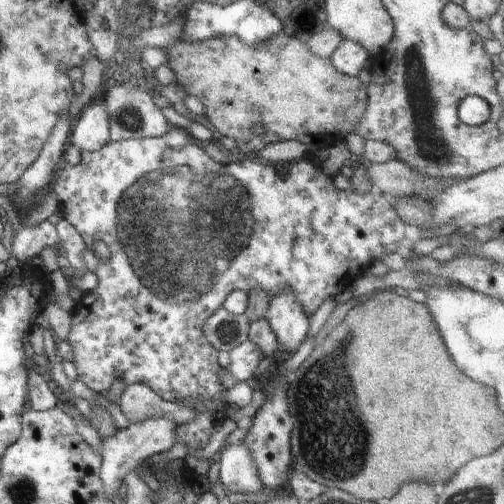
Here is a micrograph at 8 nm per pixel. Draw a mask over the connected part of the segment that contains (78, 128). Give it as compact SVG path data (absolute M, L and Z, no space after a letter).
M88 102L82 108L80 117L73 123L69 144L74 144L79 150L98 151L110 140L109 116L105 104Z

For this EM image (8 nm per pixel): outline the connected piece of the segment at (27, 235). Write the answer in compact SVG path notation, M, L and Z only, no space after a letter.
M47 220L33 228L21 224L13 236L10 257L24 263L38 256L38 252L46 246L56 248L59 242L56 227Z

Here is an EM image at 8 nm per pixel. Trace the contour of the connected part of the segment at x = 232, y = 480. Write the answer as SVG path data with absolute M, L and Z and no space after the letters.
M246 440L225 444L218 453L220 478L228 494L256 494L264 490Z

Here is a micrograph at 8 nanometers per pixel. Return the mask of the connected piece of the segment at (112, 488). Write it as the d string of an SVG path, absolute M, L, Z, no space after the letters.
M154 418L143 422L134 422L125 430L117 429L110 440L106 438L102 444L102 464L100 464L100 480L102 480L102 490L108 500L112 500L114 494L123 483L124 477L132 470L138 470L140 464L145 464L146 460L154 454L166 453L175 444L176 424L168 418Z

